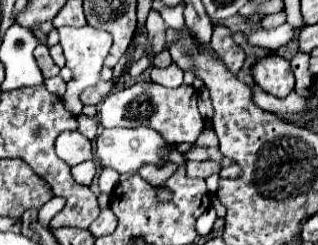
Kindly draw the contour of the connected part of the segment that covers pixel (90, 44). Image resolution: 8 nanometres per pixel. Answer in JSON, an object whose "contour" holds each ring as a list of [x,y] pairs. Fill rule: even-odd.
{"contour":[[[62,27],[58,29],[60,33],[60,45],[64,49],[64,55],[66,55],[66,65],[72,69],[74,73],[74,81],[68,83],[68,89],[62,97],[62,103],[76,115],[82,113],[82,103],[80,103],[80,93],[82,93],[86,87],[90,85],[96,85],[100,81],[100,69],[104,65],[104,59],[110,51],[110,45],[112,45],[112,39],[106,31],[102,29],[94,29],[94,27]]]}

